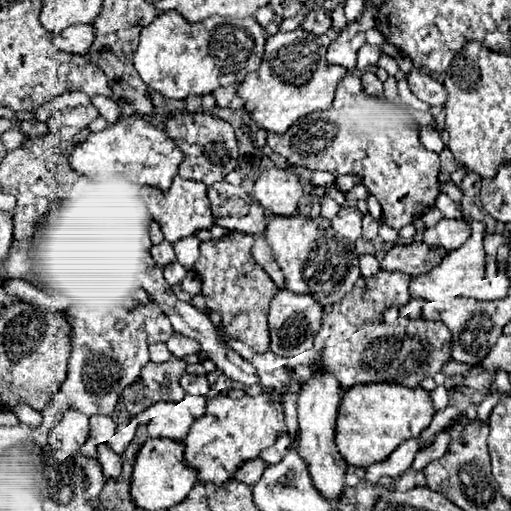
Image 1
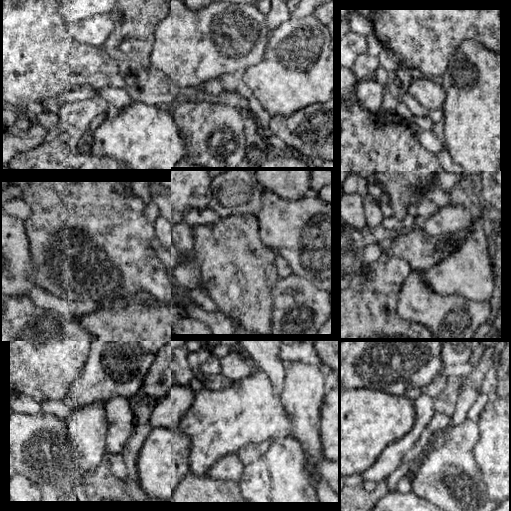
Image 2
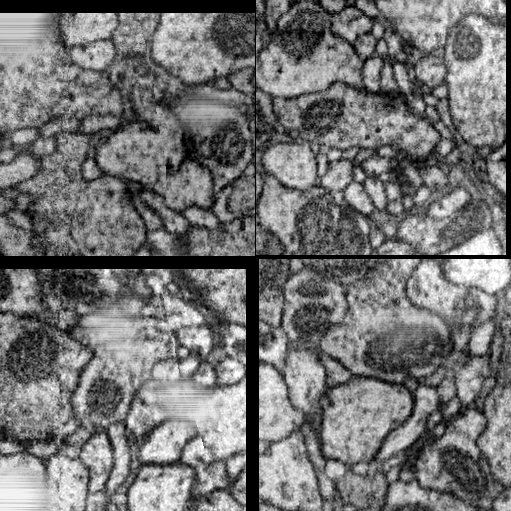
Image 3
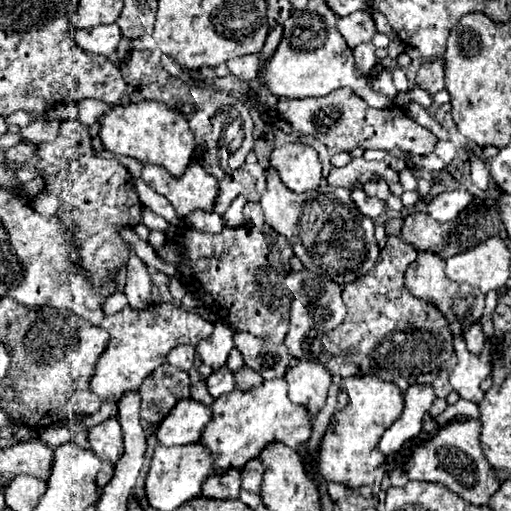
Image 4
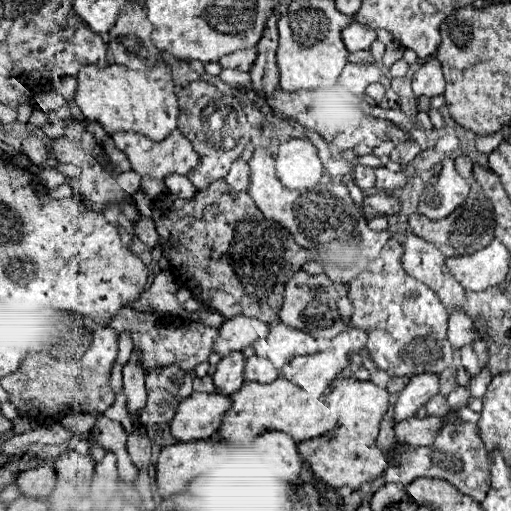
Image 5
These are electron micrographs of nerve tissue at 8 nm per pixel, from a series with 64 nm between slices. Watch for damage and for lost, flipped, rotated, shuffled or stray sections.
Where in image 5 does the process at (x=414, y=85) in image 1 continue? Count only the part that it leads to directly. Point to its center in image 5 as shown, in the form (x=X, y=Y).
(x=429, y=82)

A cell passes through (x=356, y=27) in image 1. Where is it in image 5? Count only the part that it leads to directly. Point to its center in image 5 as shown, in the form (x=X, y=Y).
(x=357, y=38)

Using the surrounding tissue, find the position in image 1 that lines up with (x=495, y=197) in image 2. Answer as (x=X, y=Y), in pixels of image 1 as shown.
(x=494, y=205)

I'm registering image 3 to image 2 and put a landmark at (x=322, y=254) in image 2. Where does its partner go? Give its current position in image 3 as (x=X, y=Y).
(x=325, y=247)

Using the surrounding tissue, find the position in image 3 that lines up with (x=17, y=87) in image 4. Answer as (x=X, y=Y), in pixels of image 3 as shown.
(x=13, y=102)

